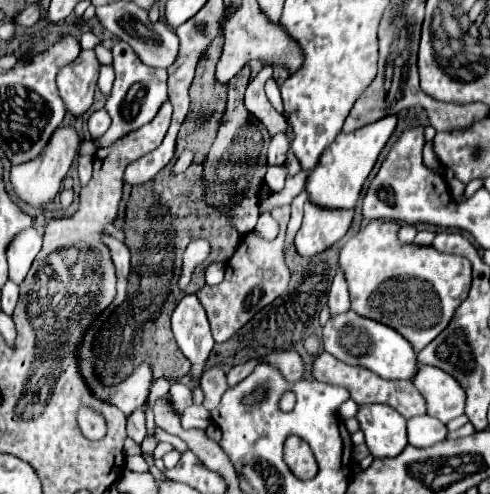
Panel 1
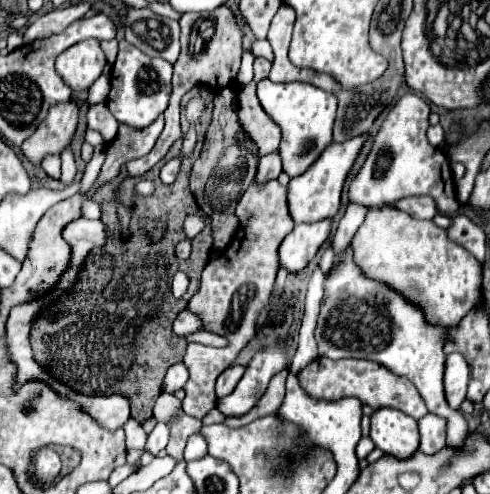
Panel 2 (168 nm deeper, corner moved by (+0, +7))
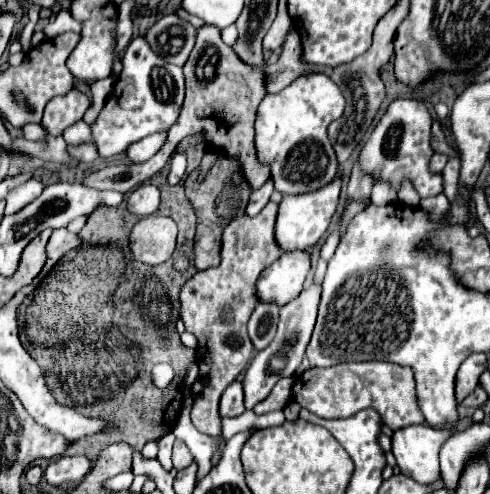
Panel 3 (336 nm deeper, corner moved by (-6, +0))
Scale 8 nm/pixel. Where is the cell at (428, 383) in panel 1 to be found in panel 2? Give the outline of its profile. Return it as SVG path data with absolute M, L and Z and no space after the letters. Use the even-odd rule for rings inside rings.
M450 353L446 359L444 389L446 389L446 399L452 409L458 409L462 405L462 401L466 399L468 381L470 381L470 373L468 373L468 363L466 363L464 355Z

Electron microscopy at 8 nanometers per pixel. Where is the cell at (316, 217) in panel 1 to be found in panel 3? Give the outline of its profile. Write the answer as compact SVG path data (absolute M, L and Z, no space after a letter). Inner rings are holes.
M310 250L284 252L258 278L256 288L260 302L276 302L278 306L288 304L302 292L308 272L310 272Z

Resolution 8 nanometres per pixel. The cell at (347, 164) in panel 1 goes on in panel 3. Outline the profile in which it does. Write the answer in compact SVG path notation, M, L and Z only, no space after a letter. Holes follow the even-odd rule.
M336 176L332 184L326 184L324 188L318 188L316 192L306 192L304 196L284 196L282 198L278 218L276 218L276 242L280 244L282 250L306 250L324 236L338 208L340 184L342 184L342 178Z

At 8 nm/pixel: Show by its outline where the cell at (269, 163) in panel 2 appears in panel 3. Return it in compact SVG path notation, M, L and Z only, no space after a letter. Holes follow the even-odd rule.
M268 178L264 186L260 186L258 190L252 192L250 202L248 202L248 208L246 208L246 214L256 216L256 214L266 206L266 202L268 202L270 196L272 196L272 192L274 192L274 184L272 184L272 178Z

